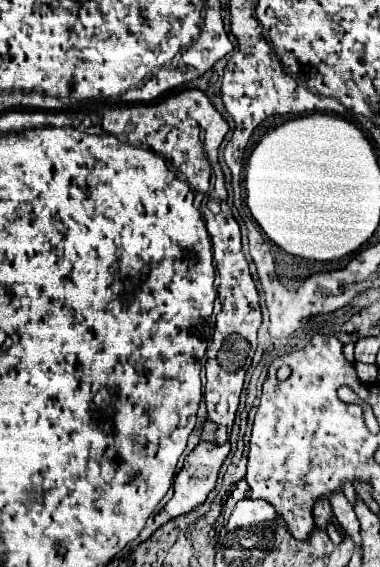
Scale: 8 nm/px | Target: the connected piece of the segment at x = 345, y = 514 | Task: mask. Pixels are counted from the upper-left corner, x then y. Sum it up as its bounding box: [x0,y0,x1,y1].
[329,492,359,532]

